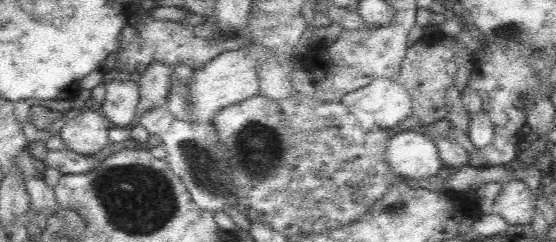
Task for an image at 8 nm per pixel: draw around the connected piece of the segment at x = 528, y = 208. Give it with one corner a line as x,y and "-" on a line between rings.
509,181
502,184
493,212
501,215
509,225
527,225
534,216
536,197
537,193
525,181

